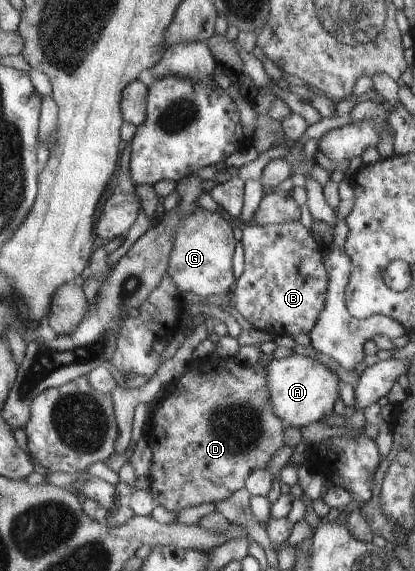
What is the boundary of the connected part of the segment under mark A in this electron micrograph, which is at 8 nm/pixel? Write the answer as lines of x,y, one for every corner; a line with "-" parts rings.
293,353
281,359
274,358
266,371
275,414
282,421
289,421
292,427
301,428
322,419
332,411
338,399
338,375
312,356

